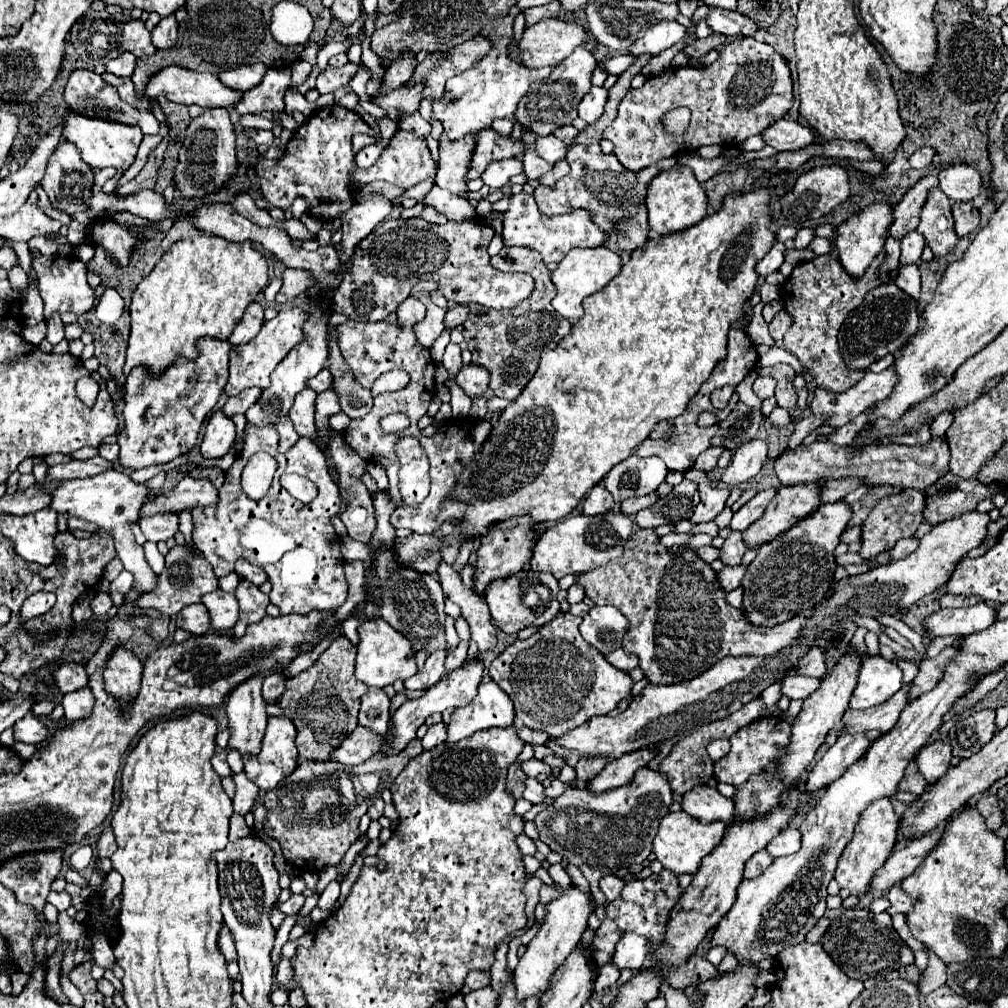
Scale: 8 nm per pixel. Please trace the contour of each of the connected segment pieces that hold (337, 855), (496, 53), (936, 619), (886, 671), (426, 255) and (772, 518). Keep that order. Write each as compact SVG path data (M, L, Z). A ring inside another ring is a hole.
M415 739L395 757L389 759L367 759L361 765L341 765L337 761L305 761L289 777L285 777L275 789L265 793L263 803L267 809L265 833L281 843L283 857L299 869L317 869L323 871L329 865L337 865L347 849L357 841L359 819L367 813L373 799L381 795L381 789L389 789L401 769L419 755L421 741ZM361 773L377 773L379 787L373 795L367 795L359 787L357 777ZM337 783L337 789L333 785Z
M503 15L501 19L491 19L479 35L489 39L491 49L489 53L477 61L471 69L463 71L457 77L451 77L445 85L445 95L441 99L433 101L433 119L439 121L445 129L445 135L453 141L465 137L467 133L477 133L483 129L489 129L495 119L513 119L513 113L517 109L519 99L527 93L529 85L535 81L545 79L553 67L543 69L525 69L521 65L519 71L515 71L513 59L509 59L506 50L513 38L514 17Z
M977 603L965 609L941 609L927 619L927 633L937 635L971 635L995 623L995 611L987 603Z
M869 657L859 669L849 709L869 709L887 701L901 689L901 677L903 673L895 663L881 657Z
M421 217L383 221L355 249L351 267L333 293L333 311L347 315L351 321L383 321L409 297L409 291L419 281L437 281L443 295L459 305L481 303L493 309L511 309L519 305L529 295L529 291L533 291L535 282L527 273L501 273L489 265L487 245L493 239L493 235L495 231L483 221L447 221L445 225L433 225L423 221Z
M823 481L781 487L777 495L771 499L771 503L765 507L761 519L757 519L745 529L743 539L747 549L755 549L761 547L763 543L773 541L777 535L797 525L799 519L805 519L813 511L817 511L817 507L821 505L819 503L821 483Z

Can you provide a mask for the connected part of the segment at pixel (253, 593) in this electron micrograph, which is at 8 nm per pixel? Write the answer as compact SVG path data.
M239 583L237 591L237 601L239 601L239 621L233 627L233 635L241 637L245 635L245 629L265 617L265 607L269 605L269 595L261 593L259 587L251 583Z

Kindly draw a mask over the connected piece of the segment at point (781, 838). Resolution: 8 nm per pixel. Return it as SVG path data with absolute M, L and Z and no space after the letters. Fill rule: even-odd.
M783 829L775 839L769 841L769 845L765 847L769 851L771 857L785 857L791 853L797 853L801 847L801 833L799 829Z

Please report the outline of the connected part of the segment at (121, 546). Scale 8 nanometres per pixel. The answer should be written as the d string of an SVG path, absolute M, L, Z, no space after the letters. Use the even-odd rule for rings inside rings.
M109 469L109 471L103 471L89 479L73 479L73 481L61 483L53 491L53 499L51 499L49 507L53 507L57 513L69 513L69 517L71 515L81 517L103 529L111 529L113 537L115 537L117 557L123 561L125 571L129 571L133 575L133 589L137 589L137 593L145 595L157 587L157 575L149 567L149 563L143 555L143 547L135 543L135 537L131 533L131 523L137 521L141 503L145 503L145 497L149 497L149 495L151 495L151 491L145 483L135 483L129 475Z

